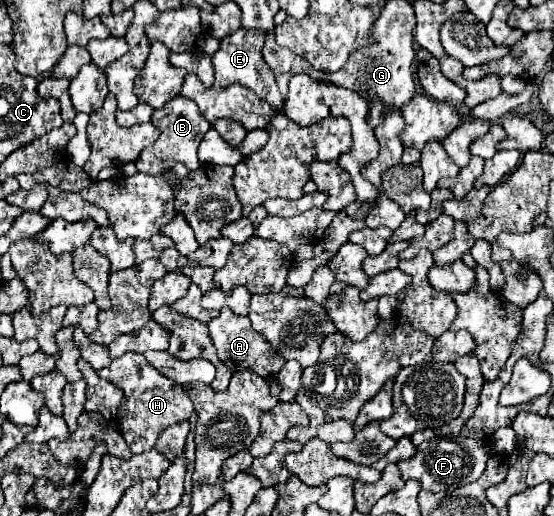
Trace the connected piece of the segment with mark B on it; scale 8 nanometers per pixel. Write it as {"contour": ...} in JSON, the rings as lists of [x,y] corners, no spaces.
{"contour":[[[175,96],[163,108],[153,112],[151,124],[159,130],[159,138],[139,154],[139,158],[135,162],[139,172],[157,174],[157,172],[163,172],[165,168],[173,168],[175,164],[183,164],[189,170],[197,170],[201,166],[197,160],[197,148],[199,148],[199,142],[203,140],[205,132],[211,128],[211,124],[201,116],[201,112],[193,100]]]}

